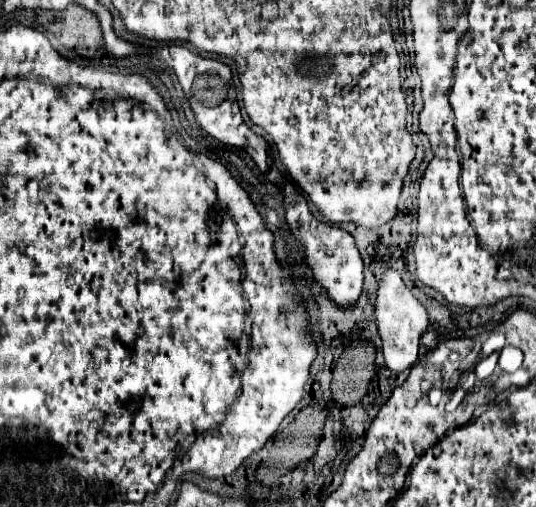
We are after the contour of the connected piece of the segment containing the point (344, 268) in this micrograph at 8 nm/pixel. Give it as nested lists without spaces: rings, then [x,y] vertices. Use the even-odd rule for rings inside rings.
[[[298,204],[286,206],[286,222],[292,235],[302,242],[308,264],[314,268],[314,278],[326,290],[326,294],[340,306],[348,308],[354,304],[362,292],[362,258],[354,244],[354,238],[344,228],[331,223],[323,223],[312,216],[310,208],[298,208]]]

